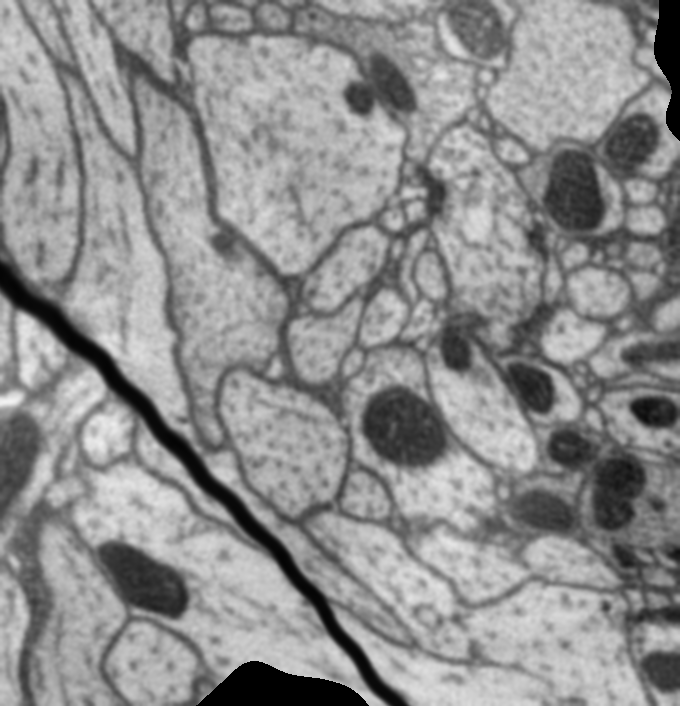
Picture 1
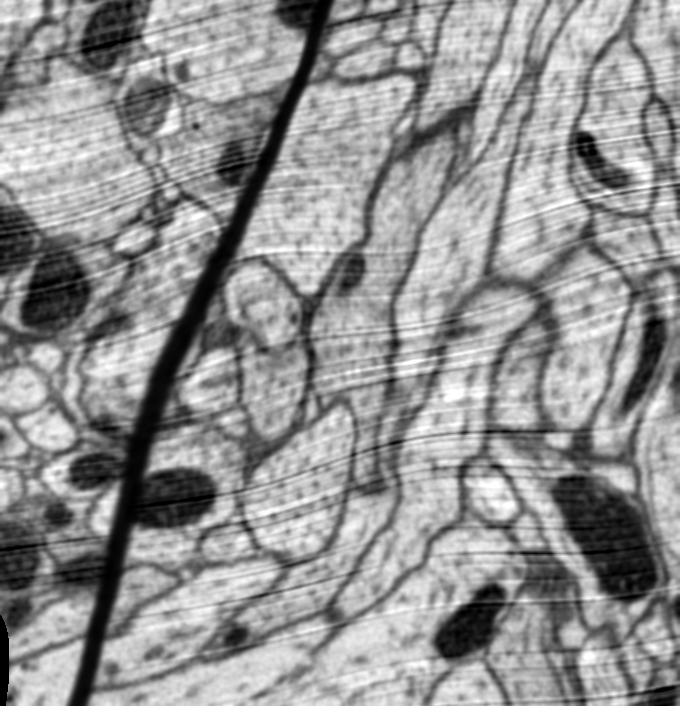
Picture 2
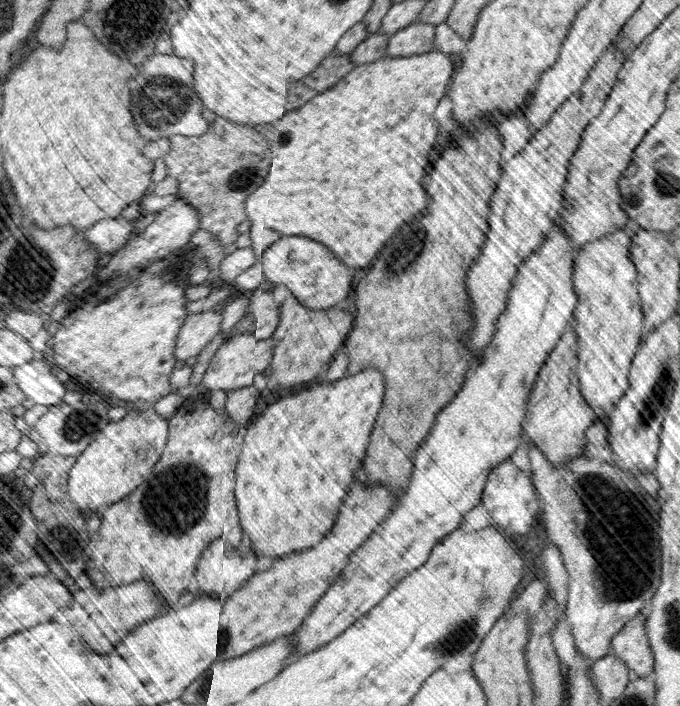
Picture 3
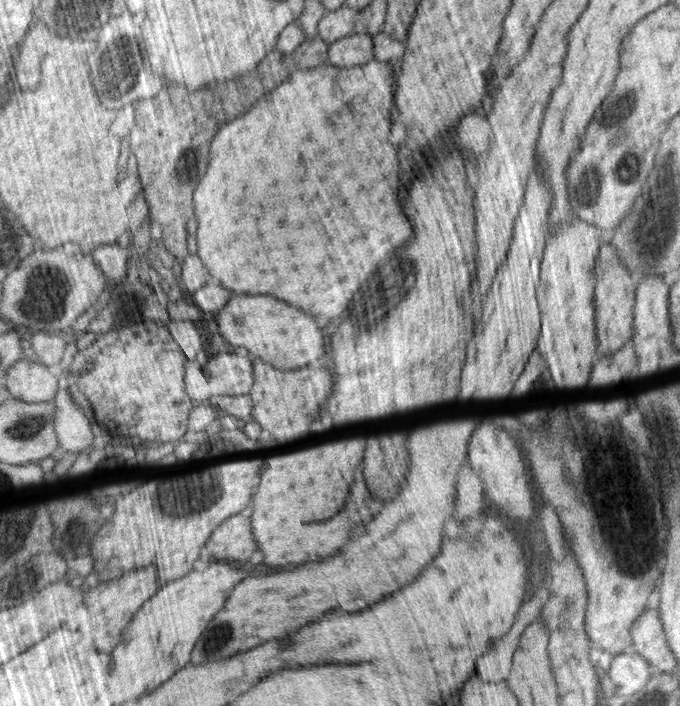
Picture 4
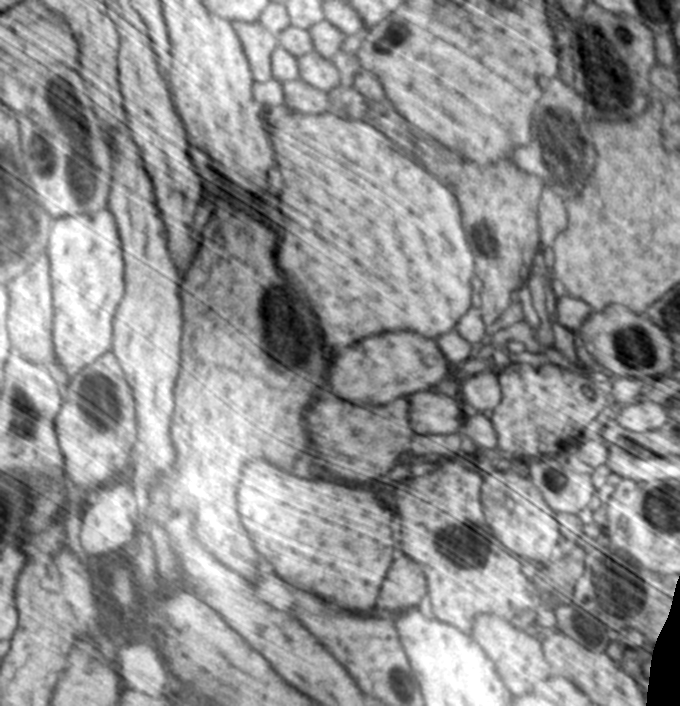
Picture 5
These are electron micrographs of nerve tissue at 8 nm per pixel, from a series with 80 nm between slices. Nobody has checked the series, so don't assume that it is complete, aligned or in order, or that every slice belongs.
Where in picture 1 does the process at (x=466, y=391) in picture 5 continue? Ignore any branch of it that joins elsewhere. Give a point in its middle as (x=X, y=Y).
(x=427, y=276)

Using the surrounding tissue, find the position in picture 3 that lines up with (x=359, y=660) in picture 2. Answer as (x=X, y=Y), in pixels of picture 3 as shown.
(x=337, y=676)

